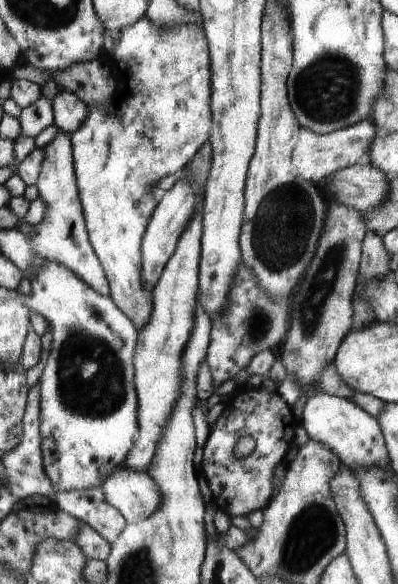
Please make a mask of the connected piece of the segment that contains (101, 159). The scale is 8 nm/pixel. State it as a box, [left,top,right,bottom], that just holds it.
[70,17,212,331]

